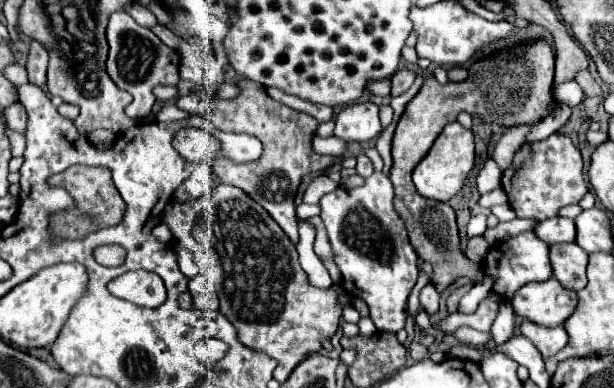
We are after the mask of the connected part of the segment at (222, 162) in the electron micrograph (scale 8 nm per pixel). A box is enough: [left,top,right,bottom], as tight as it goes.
[173,79,343,243]

